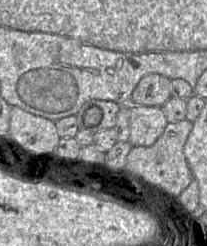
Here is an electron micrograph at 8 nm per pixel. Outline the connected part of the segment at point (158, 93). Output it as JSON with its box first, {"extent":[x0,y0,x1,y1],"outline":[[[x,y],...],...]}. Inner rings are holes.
{"extent":[130,73,171,107],"outline":[[[151,73],[143,76],[130,97],[130,104],[161,107],[171,97],[171,79]]]}

